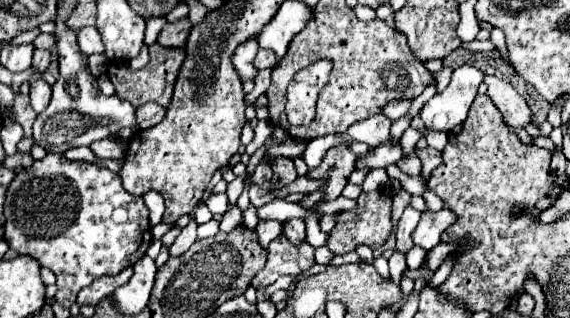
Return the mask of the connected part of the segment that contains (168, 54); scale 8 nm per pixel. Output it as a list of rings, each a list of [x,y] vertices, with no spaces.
[[[155,43],[149,47],[150,60],[145,67],[141,70],[133,71],[129,69],[127,63],[111,63],[109,65],[109,79],[111,83],[115,85],[115,93],[133,103],[135,107],[141,107],[149,101],[155,101],[163,107],[167,107],[171,103],[171,95],[173,95],[173,85],[175,85],[175,79],[177,79],[177,73],[179,73],[179,67],[185,59],[185,51],[183,49],[167,49],[167,47],[161,47],[159,43]]]

